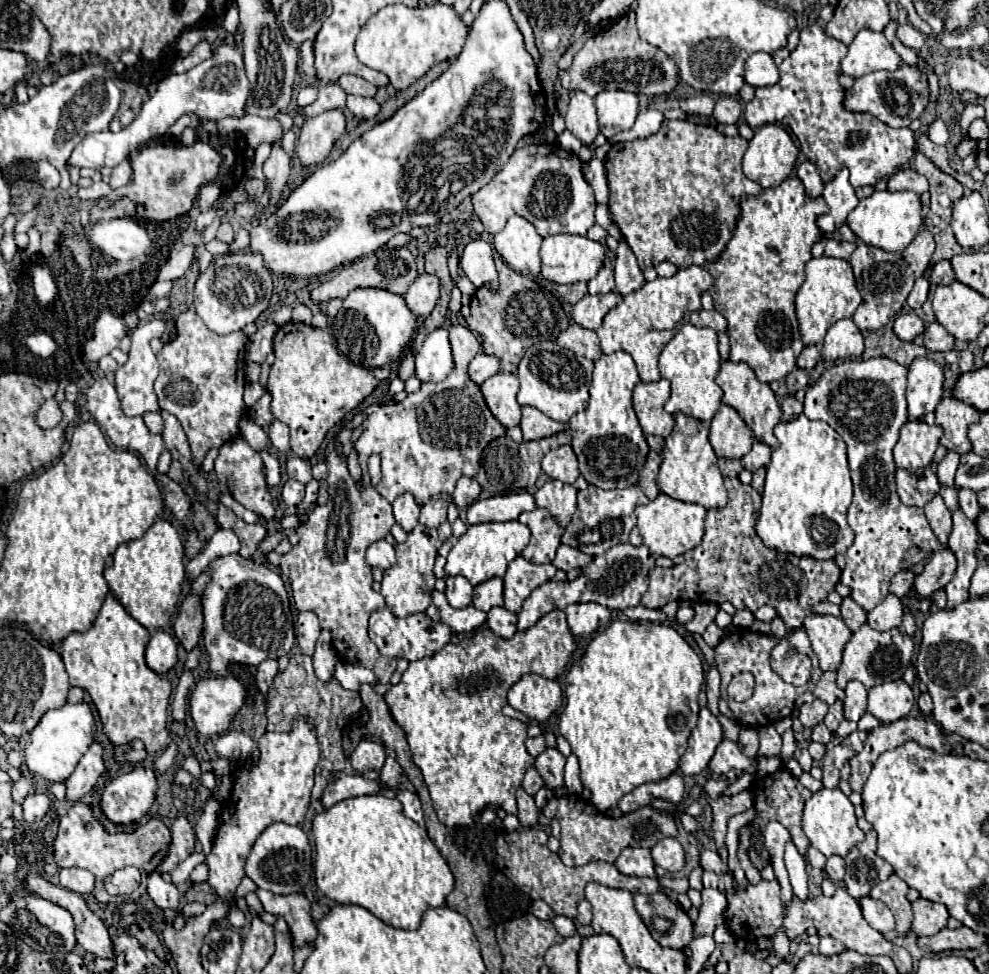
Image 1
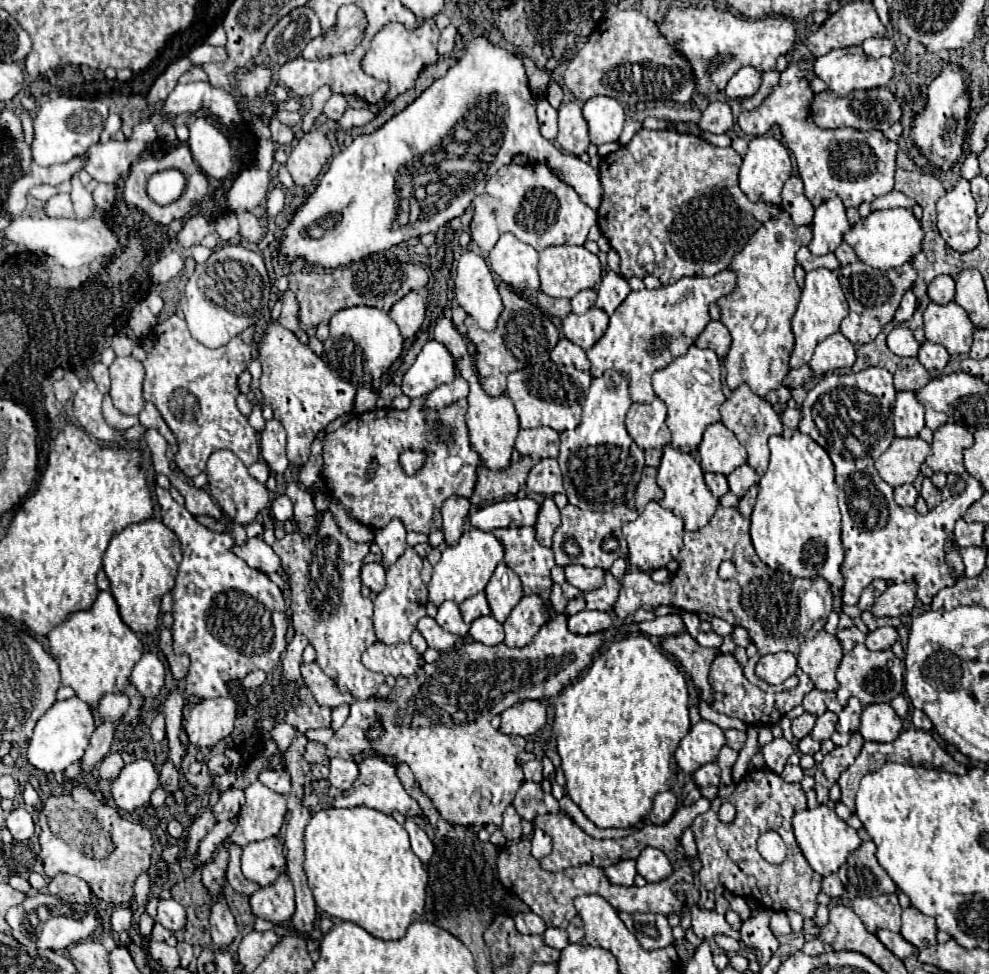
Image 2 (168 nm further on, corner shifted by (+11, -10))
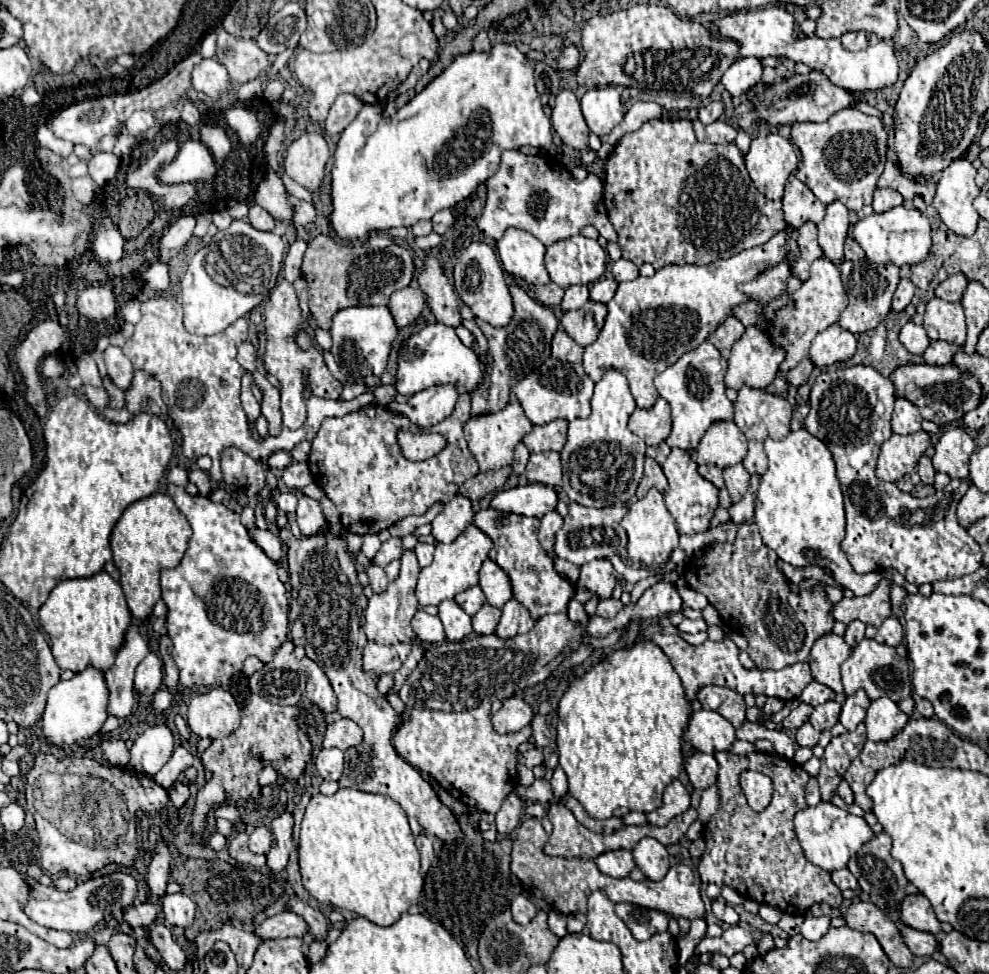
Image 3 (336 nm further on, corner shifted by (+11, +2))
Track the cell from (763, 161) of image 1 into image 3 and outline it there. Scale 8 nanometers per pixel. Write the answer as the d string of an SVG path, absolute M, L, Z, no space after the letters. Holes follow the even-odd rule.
M766 134L766 136L758 136L752 140L750 152L746 154L746 168L750 172L754 186L768 200L782 200L784 184L786 184L788 176L798 168L798 158L796 158L796 152L794 152L794 146L790 144L790 140L786 140L778 134Z

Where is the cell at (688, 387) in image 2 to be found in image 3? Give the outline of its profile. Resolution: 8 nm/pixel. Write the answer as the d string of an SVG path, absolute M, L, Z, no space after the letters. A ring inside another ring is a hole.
M704 342L654 378L654 386L660 398L664 398L672 408L672 432L666 438L666 444L670 448L692 452L698 448L700 438L714 422L734 418L734 406L726 398L726 388L724 388L726 368L728 364L714 348L714 344Z

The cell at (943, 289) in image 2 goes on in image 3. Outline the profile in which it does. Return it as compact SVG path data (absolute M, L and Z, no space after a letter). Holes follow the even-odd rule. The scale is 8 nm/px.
M954 274L936 288L936 298L946 302L960 302L966 290L966 284L968 284L968 278L964 274Z

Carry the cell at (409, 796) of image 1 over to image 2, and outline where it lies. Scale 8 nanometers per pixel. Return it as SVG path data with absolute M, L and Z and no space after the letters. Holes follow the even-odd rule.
M406 818L404 822L404 830L410 834L410 844L412 844L412 850L414 854L426 864L434 852L434 846L432 846L432 840L426 836L426 832L412 820L412 818Z

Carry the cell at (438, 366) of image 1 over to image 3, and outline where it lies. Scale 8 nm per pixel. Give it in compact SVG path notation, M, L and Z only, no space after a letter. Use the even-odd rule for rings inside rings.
M430 324L420 332L408 336L398 352L398 370L396 370L396 390L402 396L414 396L420 390L438 386L438 384L454 384L458 394L472 396L482 382L486 372L486 364L478 358L478 354L464 346L456 336L454 328L446 324Z

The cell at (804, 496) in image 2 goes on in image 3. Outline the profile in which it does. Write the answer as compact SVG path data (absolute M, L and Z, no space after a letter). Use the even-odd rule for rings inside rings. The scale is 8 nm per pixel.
M802 428L778 442L766 440L764 450L768 456L768 470L760 480L754 514L764 544L774 550L778 558L796 568L822 566L834 570L834 580L842 588L852 590L856 596L868 596L882 576L880 572L856 574L846 554L840 550L840 542L846 536L844 504L834 460L826 444Z

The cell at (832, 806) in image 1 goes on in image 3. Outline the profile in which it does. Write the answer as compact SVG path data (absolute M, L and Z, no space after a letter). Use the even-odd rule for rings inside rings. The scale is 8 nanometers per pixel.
M820 802L814 808L800 810L796 814L794 824L796 824L794 830L800 840L804 856L826 872L842 870L848 864L850 856L854 856L854 852L858 852L858 848L862 848L862 844L866 844L874 836L872 828L864 818L858 818L848 810L842 810L830 802Z

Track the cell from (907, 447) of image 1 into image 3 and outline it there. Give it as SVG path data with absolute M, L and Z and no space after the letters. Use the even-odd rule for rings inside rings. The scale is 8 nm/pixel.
M924 430L906 436L892 434L880 448L876 476L884 482L898 482L904 474L914 470L928 446L930 436Z

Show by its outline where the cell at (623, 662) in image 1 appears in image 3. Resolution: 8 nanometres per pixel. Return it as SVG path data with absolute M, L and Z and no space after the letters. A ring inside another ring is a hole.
M642 640L638 642L634 648L630 650L614 650L610 652L604 660L600 660L598 664L594 664L582 678L578 678L576 682L570 684L570 688L566 690L566 694L560 700L558 706L558 756L560 756L560 766L568 776L568 792L584 806L584 810L588 812L588 816L592 818L612 818L612 816L626 816L628 812L652 812L656 808L662 806L662 792L664 788L676 780L682 772L682 764L684 764L684 756L682 756L682 732L690 720L690 702L684 696L684 688L680 682L680 676L676 674L670 658L650 640Z

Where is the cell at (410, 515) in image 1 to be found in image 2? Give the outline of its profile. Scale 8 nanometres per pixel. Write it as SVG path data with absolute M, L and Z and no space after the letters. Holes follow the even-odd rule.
M392 520L386 528L382 528L376 534L374 542L380 546L382 556L384 556L382 566L384 568L392 566L406 548L406 528L404 528L404 524L400 520Z

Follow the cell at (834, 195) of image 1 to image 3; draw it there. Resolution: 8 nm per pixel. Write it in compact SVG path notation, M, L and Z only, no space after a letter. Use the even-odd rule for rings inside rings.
M832 202L826 208L824 220L818 224L818 244L824 250L824 258L836 266L844 262L844 240L848 230L848 208L842 202Z

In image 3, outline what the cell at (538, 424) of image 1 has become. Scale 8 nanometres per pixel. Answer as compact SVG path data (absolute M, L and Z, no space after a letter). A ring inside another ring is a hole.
M554 420L544 426L534 426L532 432L524 438L524 444L534 454L546 452L546 450L560 452L566 444L566 430L568 430L566 420Z

